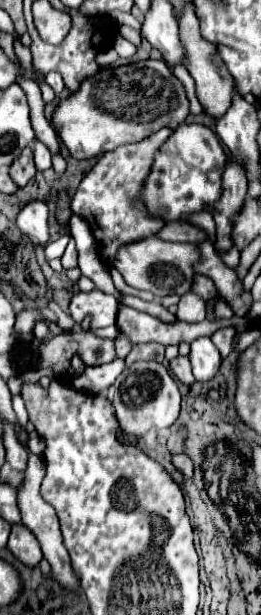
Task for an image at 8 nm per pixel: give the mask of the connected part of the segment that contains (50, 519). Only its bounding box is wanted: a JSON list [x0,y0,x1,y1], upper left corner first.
[18,458,78,588]

